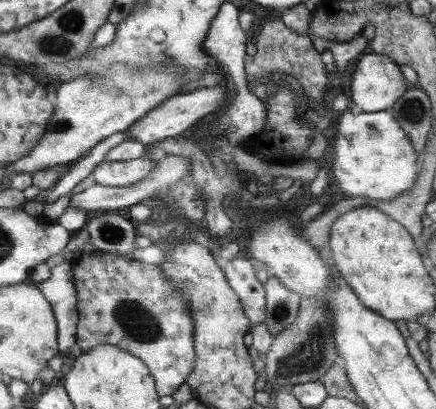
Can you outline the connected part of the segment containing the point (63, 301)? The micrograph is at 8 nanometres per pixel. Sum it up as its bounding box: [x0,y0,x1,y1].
[27,259,78,352]

